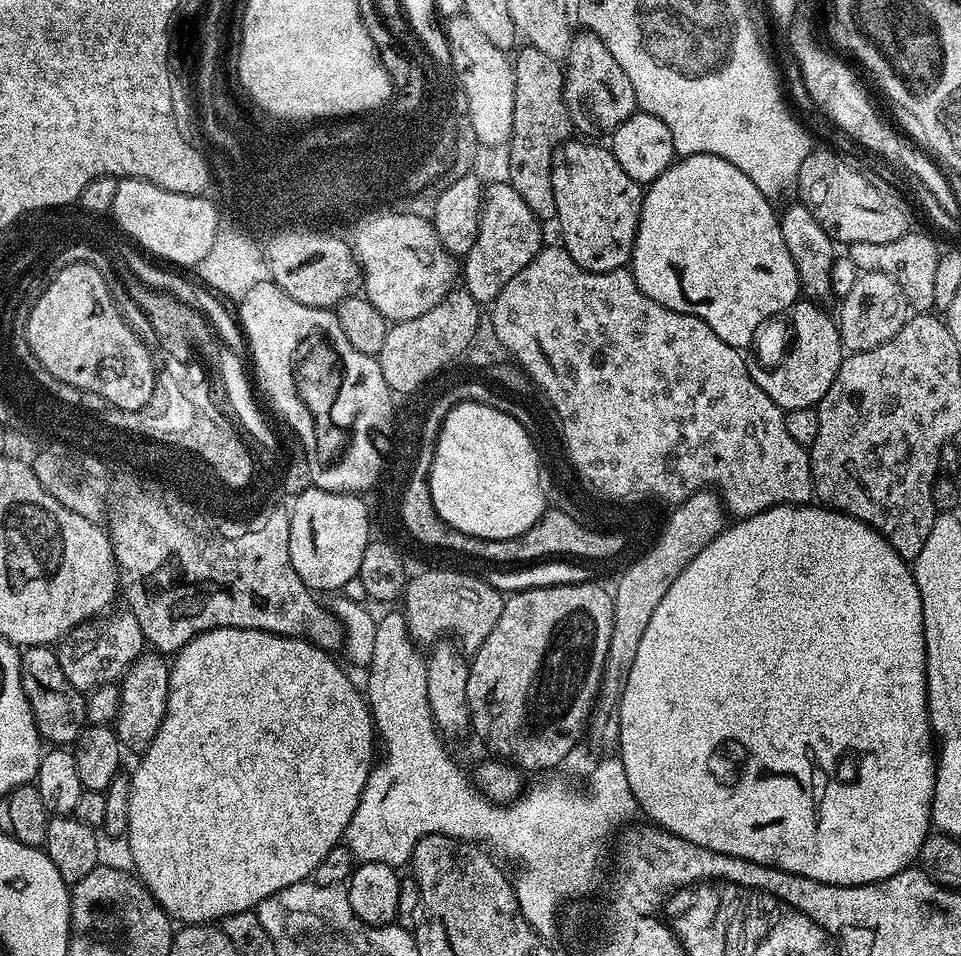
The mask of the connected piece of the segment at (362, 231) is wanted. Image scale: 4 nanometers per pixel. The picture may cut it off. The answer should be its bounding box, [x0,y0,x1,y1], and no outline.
[356,211,458,322]

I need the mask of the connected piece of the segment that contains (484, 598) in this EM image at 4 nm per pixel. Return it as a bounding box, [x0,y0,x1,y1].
[402,568,505,654]

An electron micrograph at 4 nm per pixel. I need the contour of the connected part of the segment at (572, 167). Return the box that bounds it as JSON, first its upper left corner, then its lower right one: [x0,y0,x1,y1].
[552,138,644,272]

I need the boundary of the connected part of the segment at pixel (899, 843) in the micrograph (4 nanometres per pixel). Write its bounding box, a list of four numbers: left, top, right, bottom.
[618,504,937,884]

